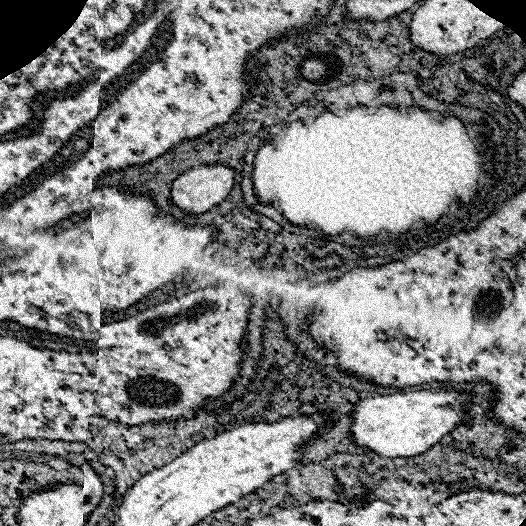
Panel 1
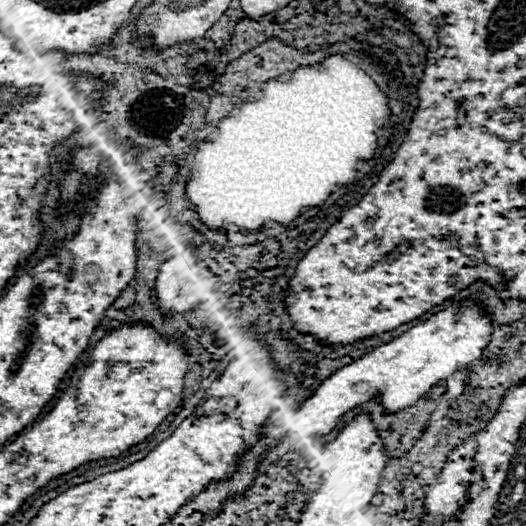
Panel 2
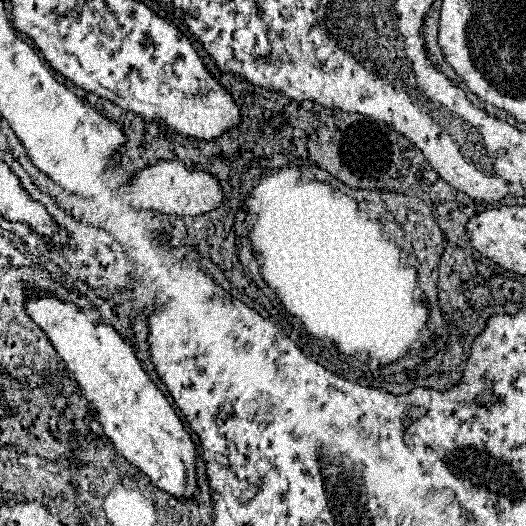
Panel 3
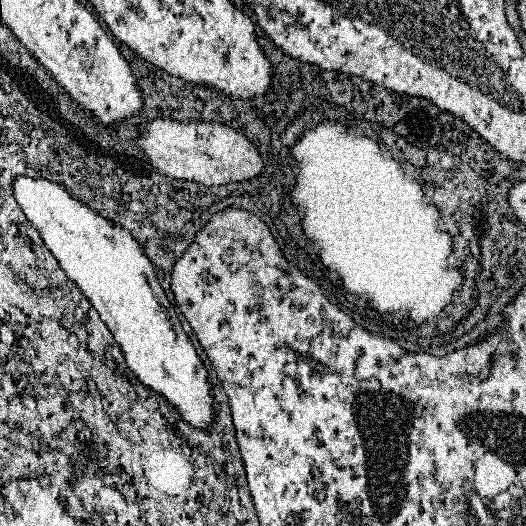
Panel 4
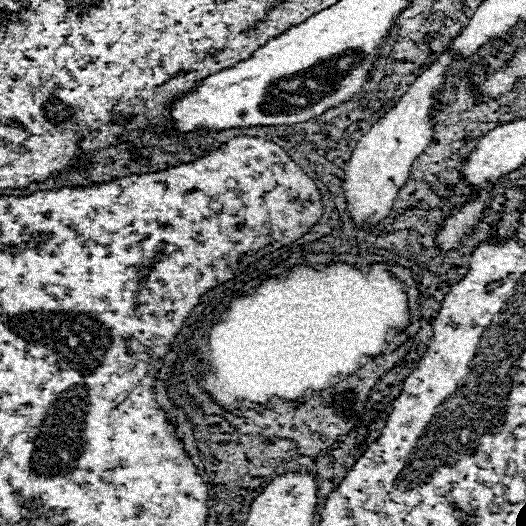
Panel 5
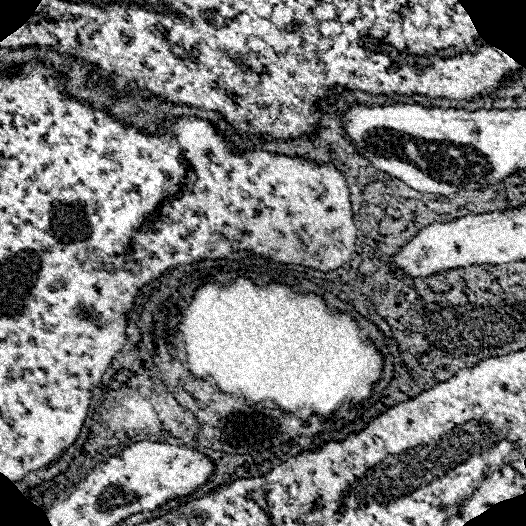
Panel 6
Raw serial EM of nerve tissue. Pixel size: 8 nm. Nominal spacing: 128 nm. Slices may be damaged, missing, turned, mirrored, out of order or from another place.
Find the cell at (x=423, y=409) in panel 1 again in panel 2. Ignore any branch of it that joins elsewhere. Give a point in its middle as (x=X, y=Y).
(x=398, y=373)

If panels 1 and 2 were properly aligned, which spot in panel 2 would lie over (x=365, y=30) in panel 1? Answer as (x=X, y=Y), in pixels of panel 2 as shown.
(x=223, y=18)

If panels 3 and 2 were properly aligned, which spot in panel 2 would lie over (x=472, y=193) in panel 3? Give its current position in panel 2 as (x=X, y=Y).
(x=213, y=15)

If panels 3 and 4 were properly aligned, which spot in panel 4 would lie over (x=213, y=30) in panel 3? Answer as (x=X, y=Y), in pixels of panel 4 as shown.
(x=275, y=2)

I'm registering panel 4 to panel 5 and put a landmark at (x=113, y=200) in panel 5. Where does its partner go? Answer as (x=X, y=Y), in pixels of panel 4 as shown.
(x=252, y=404)

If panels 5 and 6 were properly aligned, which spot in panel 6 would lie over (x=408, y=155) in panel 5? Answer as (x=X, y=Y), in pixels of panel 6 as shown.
(x=443, y=266)

